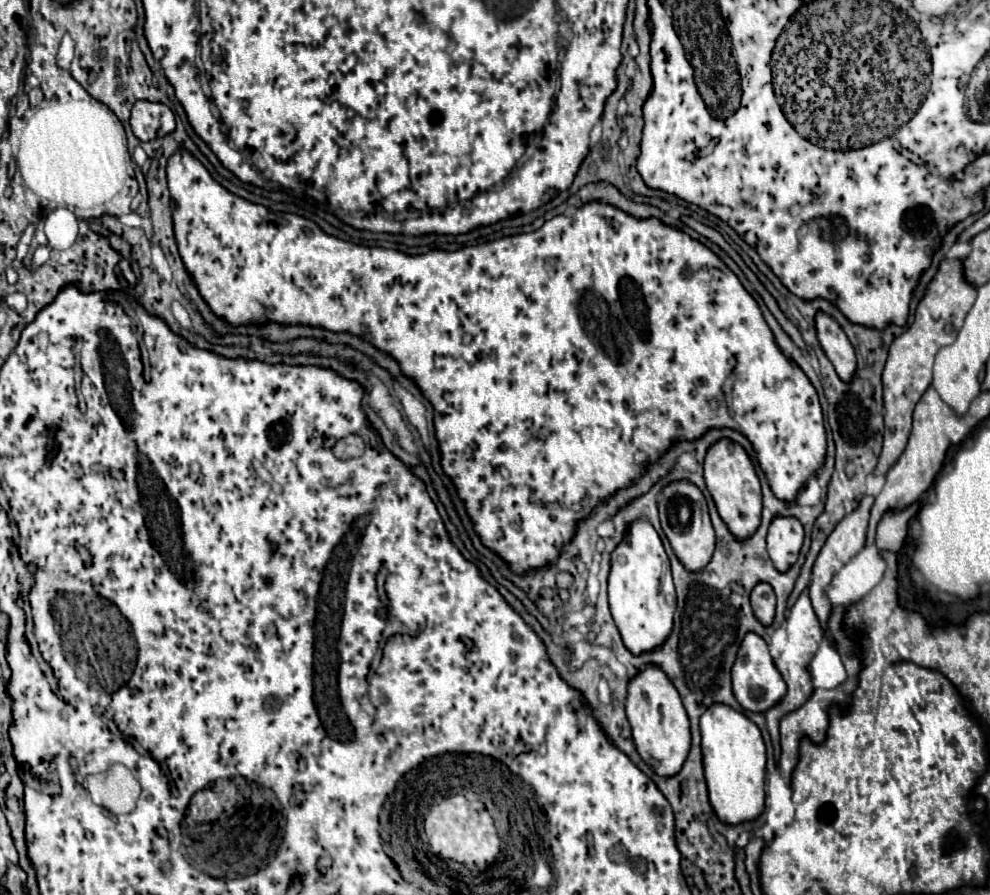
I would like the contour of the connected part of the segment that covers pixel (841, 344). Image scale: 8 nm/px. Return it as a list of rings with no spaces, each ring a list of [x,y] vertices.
[[[819,314],[819,318],[815,318],[815,328],[817,328],[819,342],[827,358],[835,366],[835,372],[839,374],[839,378],[843,378],[843,382],[847,384],[853,382],[855,370],[857,370],[855,350],[849,338],[843,334],[841,326],[833,318],[827,318],[827,314]]]

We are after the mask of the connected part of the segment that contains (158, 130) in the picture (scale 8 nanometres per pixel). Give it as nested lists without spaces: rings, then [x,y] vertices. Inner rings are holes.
[[[137,102],[129,122],[137,138],[151,138],[151,134],[167,134],[175,130],[173,112],[159,102]]]

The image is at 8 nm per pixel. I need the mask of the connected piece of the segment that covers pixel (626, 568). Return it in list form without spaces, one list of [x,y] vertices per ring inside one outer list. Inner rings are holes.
[[[637,520],[627,528],[625,542],[611,554],[609,572],[609,604],[613,620],[619,628],[625,648],[641,656],[661,648],[673,630],[673,614],[677,608],[671,566],[659,534],[647,520]]]

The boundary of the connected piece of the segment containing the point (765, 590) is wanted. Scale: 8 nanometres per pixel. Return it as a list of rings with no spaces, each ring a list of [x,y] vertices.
[[[767,584],[755,586],[755,590],[751,592],[751,606],[753,606],[757,620],[763,626],[771,626],[771,622],[775,618],[775,594],[773,594],[771,586],[767,586]]]

